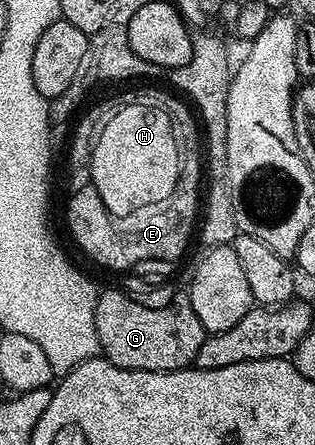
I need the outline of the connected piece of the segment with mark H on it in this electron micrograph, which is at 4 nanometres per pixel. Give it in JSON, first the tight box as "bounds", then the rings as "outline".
{"bounds":[90,103,180,217],"outline":[[[127,103],[121,112],[103,127],[99,143],[90,159],[91,183],[99,191],[99,199],[103,199],[107,211],[115,217],[126,217],[129,213],[139,211],[139,207],[147,207],[151,203],[167,199],[167,195],[177,189],[179,171],[180,155],[168,114],[161,109],[143,107],[136,103]]]}

